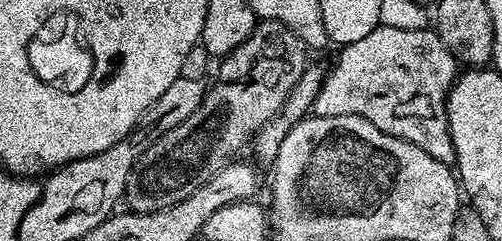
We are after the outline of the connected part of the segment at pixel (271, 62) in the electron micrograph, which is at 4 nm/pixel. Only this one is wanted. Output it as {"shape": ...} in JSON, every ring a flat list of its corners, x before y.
{"shape":[[262,19,257,28,229,55,220,60,218,83,210,86,201,104,175,129,158,134,137,159,125,186,123,202,133,213,155,213,191,197,203,181,211,181,219,169,234,158,241,146,250,142,257,128,269,122,287,101,291,89,303,77,307,60,303,40,287,25]]}

